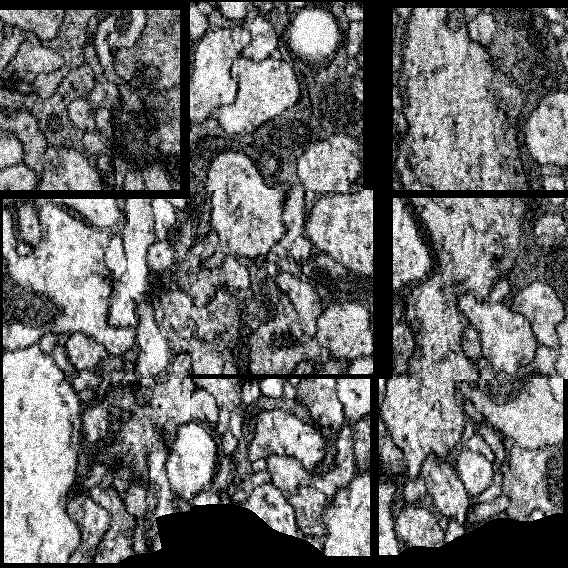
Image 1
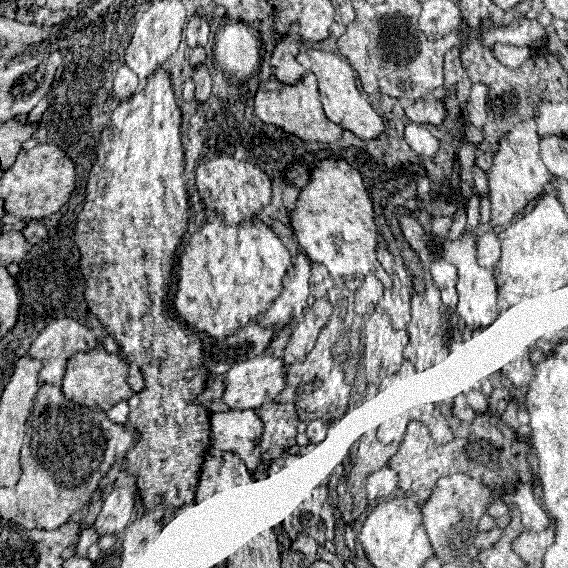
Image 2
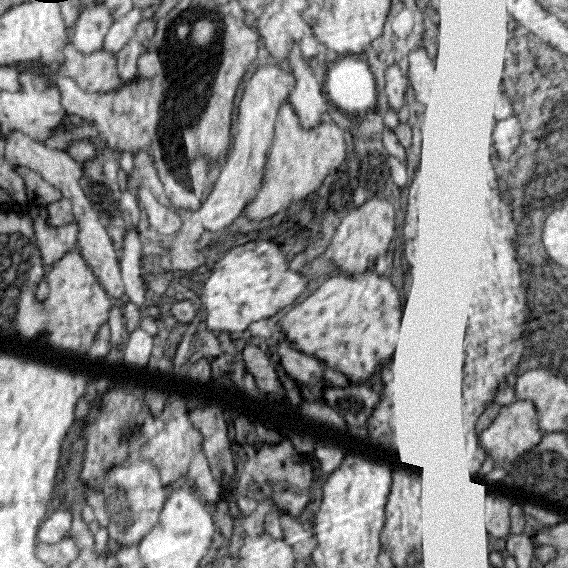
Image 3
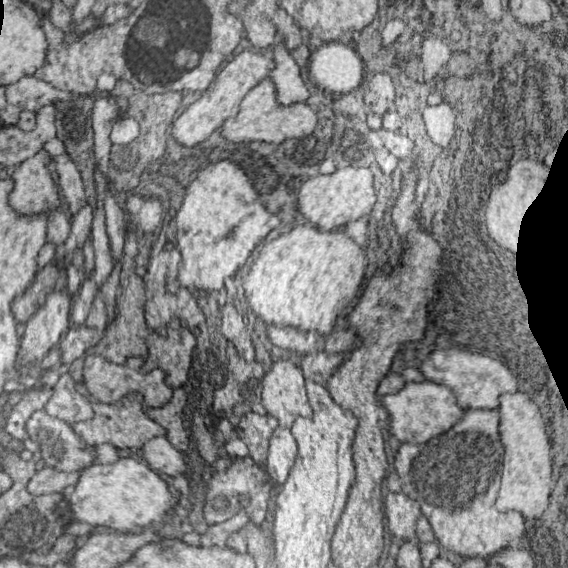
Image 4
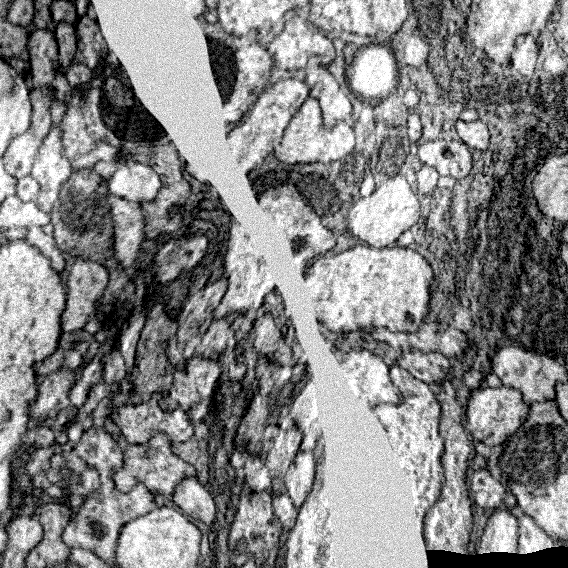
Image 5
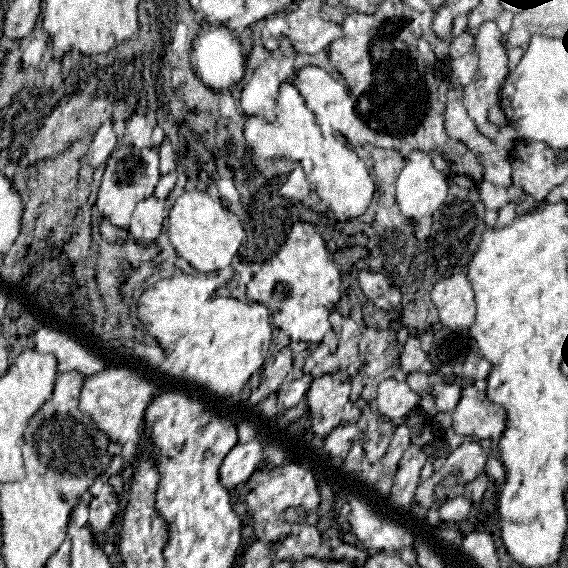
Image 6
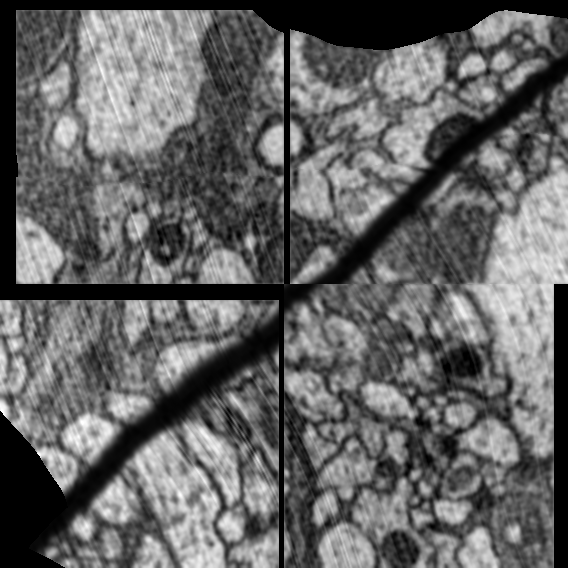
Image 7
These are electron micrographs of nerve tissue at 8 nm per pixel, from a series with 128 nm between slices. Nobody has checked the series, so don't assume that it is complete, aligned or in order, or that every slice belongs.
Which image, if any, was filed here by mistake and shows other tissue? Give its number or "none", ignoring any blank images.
none

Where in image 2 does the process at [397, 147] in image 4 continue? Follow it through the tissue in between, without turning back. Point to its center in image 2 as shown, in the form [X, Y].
[202, 84]

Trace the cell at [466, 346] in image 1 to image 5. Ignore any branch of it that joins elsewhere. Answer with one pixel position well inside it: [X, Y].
[473, 380]

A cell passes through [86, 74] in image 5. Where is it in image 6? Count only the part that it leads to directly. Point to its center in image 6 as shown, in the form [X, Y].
[460, 45]

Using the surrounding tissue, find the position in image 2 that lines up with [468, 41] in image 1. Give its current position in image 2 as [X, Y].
[131, 82]

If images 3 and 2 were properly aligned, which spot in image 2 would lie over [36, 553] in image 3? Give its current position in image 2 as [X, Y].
[557, 541]

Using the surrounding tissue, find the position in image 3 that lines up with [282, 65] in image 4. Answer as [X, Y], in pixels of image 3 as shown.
[302, 78]

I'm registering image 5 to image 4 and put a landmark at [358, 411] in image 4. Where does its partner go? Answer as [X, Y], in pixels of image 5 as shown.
[448, 406]

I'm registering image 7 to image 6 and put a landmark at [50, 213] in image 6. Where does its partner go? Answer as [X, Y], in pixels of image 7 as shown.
[106, 269]

